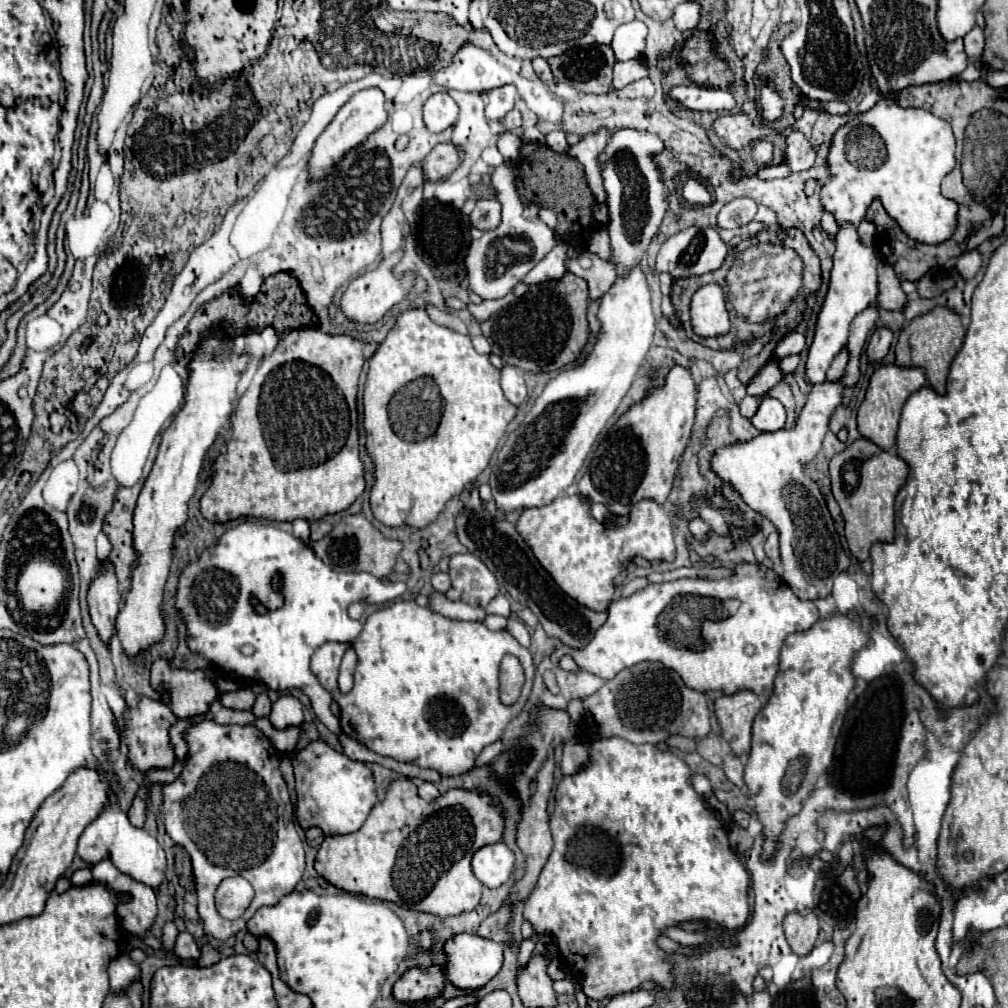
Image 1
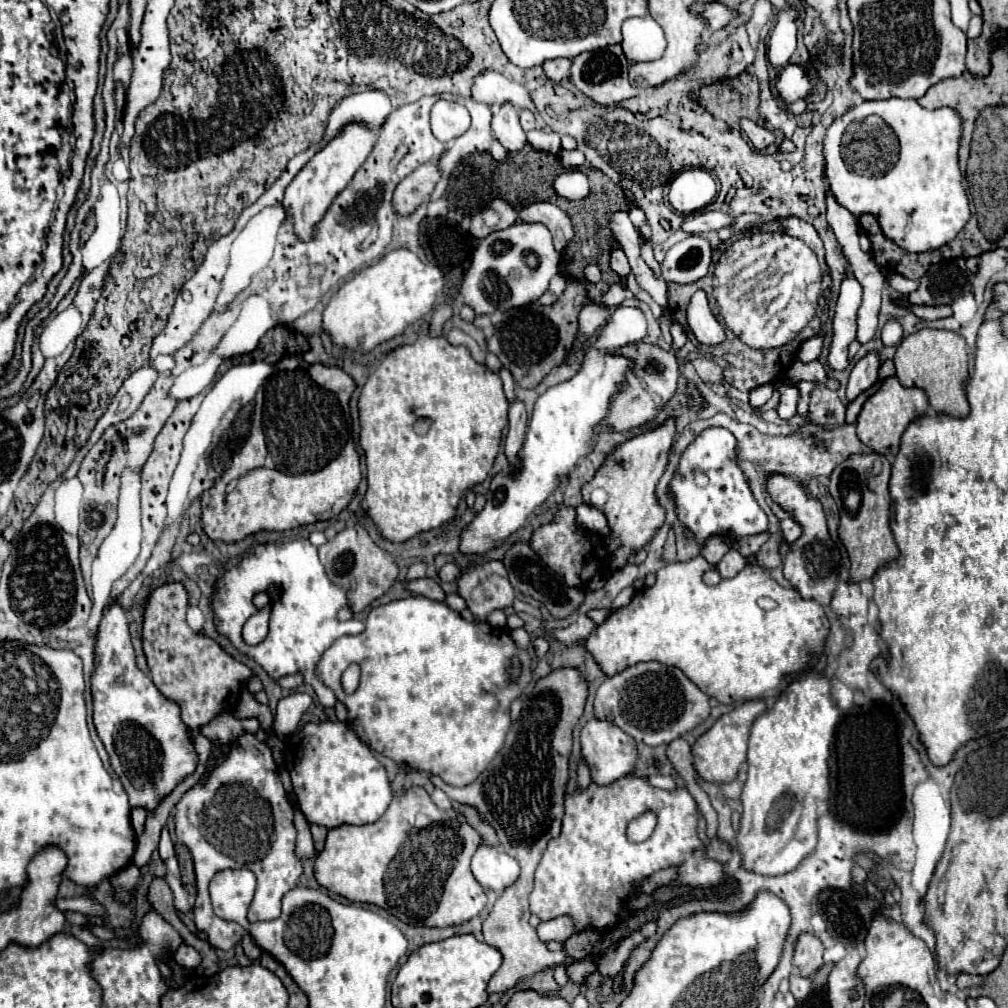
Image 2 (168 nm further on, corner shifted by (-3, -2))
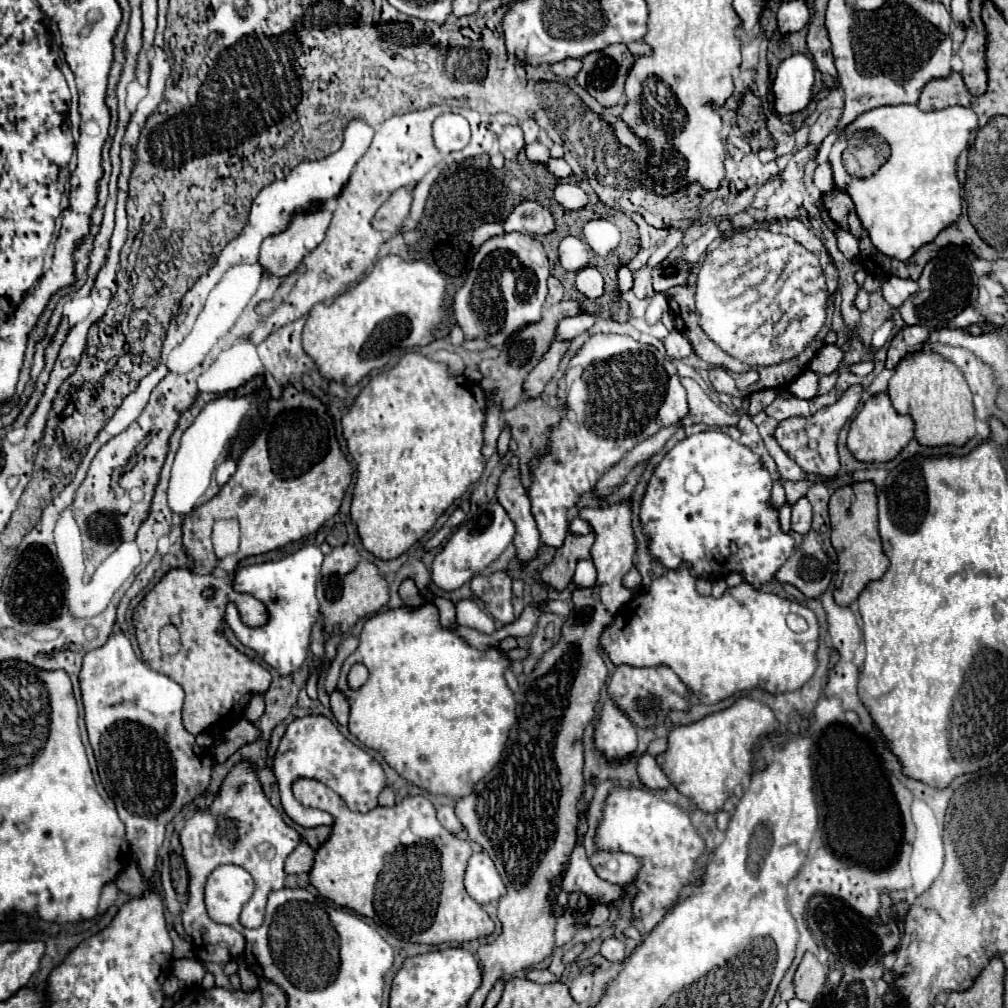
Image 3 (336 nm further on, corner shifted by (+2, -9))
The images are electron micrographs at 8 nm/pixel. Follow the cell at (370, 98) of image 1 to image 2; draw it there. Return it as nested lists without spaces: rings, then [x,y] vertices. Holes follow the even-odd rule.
[[[349,124],[343,128],[343,134],[331,140],[323,150],[319,150],[309,164],[295,176],[295,180],[287,186],[285,198],[283,198],[283,208],[287,212],[287,218],[293,222],[295,236],[303,242],[313,240],[315,226],[323,220],[325,212],[329,210],[329,204],[335,200],[337,192],[343,192],[357,168],[367,160],[375,140],[377,140],[377,130],[367,128],[365,124]]]

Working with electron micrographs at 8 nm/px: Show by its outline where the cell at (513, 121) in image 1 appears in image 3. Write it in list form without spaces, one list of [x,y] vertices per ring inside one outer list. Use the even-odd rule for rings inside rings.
[[[524,119],[524,121],[520,121],[520,127],[522,127],[522,131],[524,131],[524,139],[526,139],[526,141],[536,141],[536,137],[538,137],[538,125],[536,125],[534,119]]]

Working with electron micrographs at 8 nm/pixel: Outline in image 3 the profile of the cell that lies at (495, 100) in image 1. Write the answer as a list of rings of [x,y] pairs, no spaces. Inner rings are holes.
[[[508,125],[504,127],[504,131],[498,135],[498,143],[500,143],[500,153],[506,159],[516,159],[518,151],[524,147],[524,137],[522,137],[522,129],[518,125]]]

